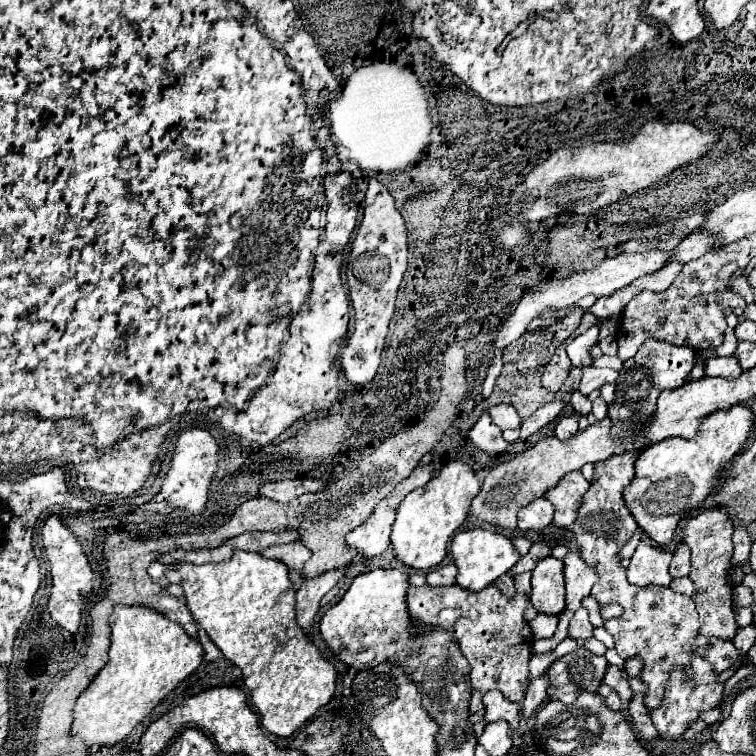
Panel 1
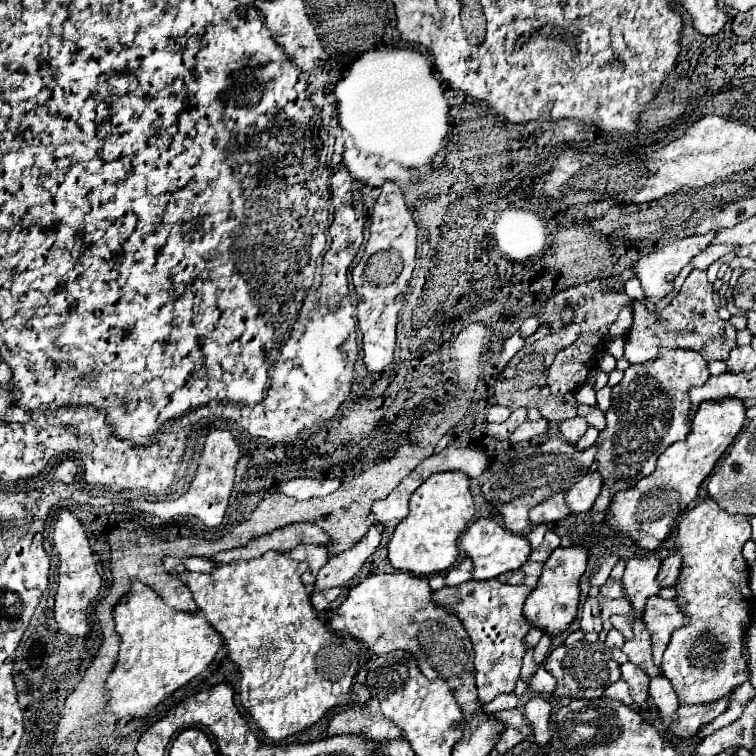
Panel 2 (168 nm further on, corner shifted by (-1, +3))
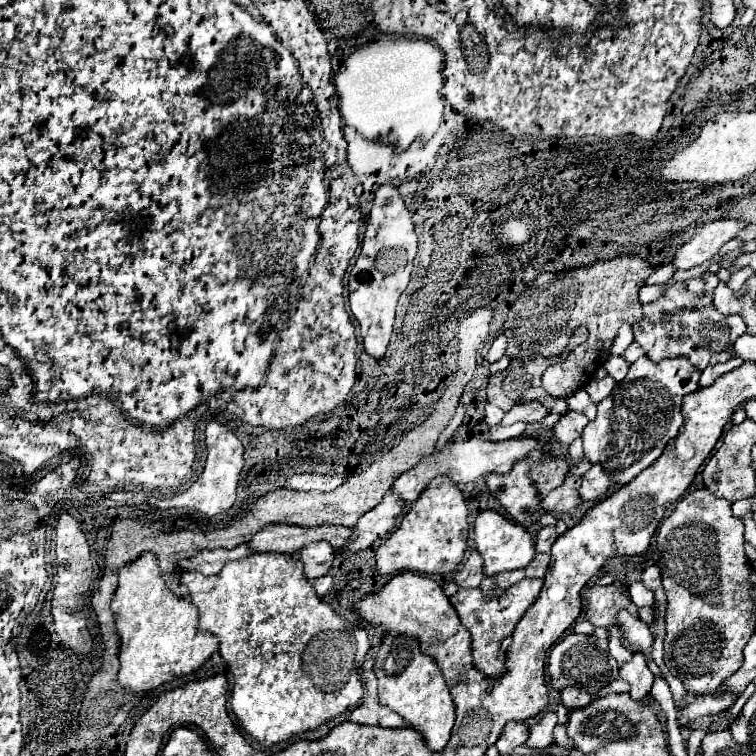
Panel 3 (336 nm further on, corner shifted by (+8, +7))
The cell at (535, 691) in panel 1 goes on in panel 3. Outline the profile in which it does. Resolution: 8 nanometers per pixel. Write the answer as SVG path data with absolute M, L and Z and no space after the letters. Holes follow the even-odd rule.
M543 711L539 723L529 727L529 739L527 745L535 749L543 749L549 743L553 743L553 727L557 725L557 715L553 711Z

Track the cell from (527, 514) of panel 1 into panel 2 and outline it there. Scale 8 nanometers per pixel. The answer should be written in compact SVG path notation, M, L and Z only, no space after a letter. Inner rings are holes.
M556 493L552 495L550 499L542 501L540 505L536 505L532 511L530 511L530 521L534 525L540 525L540 523L554 523L554 521L560 521L564 519L566 515L570 513L566 501L564 501L564 493Z

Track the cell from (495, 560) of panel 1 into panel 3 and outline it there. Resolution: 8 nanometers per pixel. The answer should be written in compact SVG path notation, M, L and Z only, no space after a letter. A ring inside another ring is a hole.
M481 511L479 517L473 521L473 541L475 549L483 557L483 571L485 575L495 575L501 571L523 569L535 555L535 541L533 537L517 523L511 523L503 515L495 511Z

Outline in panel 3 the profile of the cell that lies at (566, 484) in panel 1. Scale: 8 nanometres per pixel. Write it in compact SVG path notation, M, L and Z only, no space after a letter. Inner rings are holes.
M593 465L583 477L581 477L581 487L579 487L579 497L581 501L591 501L609 491L613 483L609 483L609 475L601 469L601 465Z

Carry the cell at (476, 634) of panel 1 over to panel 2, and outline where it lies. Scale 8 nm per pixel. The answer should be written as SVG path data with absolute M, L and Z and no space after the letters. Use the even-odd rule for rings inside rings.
M498 579L490 581L466 581L458 587L444 587L434 593L434 601L458 615L468 631L476 653L476 687L482 703L492 701L502 693L512 693L520 675L524 649L524 635L530 631L530 623L522 615L526 597L532 593L528 585L504 585Z

